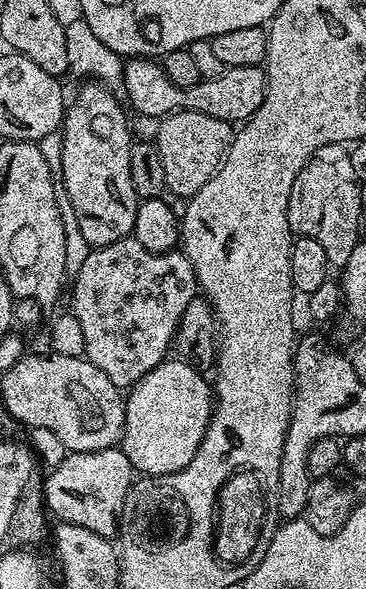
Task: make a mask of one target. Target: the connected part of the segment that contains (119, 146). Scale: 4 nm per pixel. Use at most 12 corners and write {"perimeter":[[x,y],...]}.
{"perimeter":[[109,85],[62,120],[61,189],[91,248],[134,232],[130,126]]}

